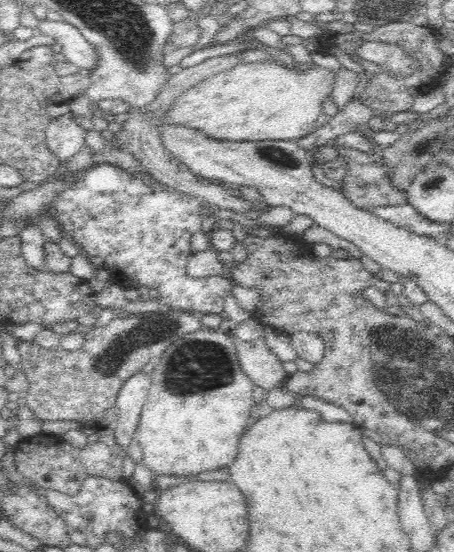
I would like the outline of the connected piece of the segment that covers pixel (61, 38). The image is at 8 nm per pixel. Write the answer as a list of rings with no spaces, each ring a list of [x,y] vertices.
[[[45,19],[40,21],[36,31],[48,35],[56,43],[60,43],[61,53],[65,55],[65,60],[74,63],[79,69],[92,71],[92,67],[96,67],[96,48],[72,24],[64,20]]]

